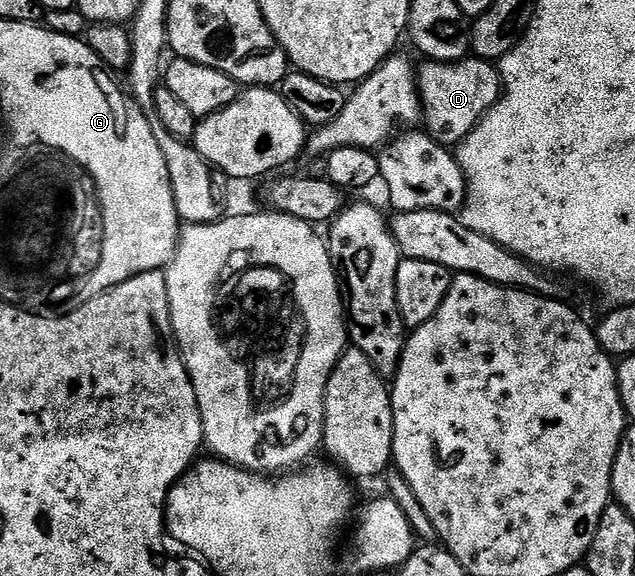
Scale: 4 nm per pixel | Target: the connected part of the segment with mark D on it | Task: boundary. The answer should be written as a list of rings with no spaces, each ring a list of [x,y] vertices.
[[[465,58],[453,64],[424,62],[418,68],[418,100],[422,105],[423,127],[428,135],[445,146],[456,146],[465,140],[476,123],[500,101],[501,91],[500,73],[491,60]]]

